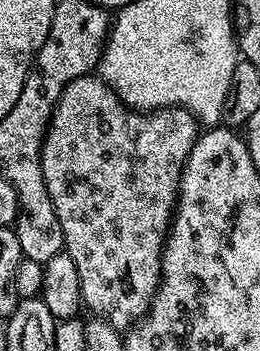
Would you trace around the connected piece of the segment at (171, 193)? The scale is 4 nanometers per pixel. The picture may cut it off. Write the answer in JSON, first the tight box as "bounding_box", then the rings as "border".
{"bounding_box":[42,74,200,330],"border":[[[97,74],[81,76],[68,86],[64,86],[62,97],[50,116],[50,124],[46,127],[46,137],[42,140],[42,173],[44,186],[48,190],[48,198],[52,198],[52,206],[56,210],[56,218],[60,218],[60,230],[64,230],[63,249],[76,262],[76,270],[80,270],[80,286],[82,287],[82,303],[93,315],[106,320],[119,330],[126,330],[146,315],[151,302],[162,281],[162,245],[166,243],[166,234],[170,230],[170,221],[174,218],[174,209],[178,206],[178,187],[182,181],[182,168],[186,164],[188,154],[200,135],[200,125],[195,116],[186,108],[171,106],[155,108],[152,112],[139,112],[129,108],[121,98]]]}

